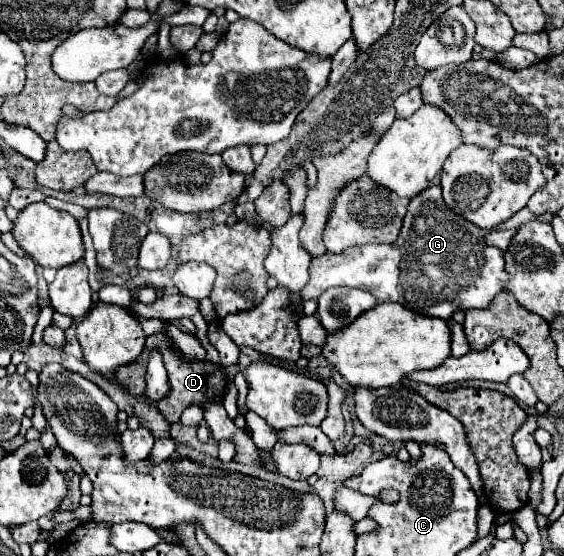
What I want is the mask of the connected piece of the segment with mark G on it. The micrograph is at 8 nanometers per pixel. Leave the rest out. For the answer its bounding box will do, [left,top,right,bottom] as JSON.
[301,186,509,320]

